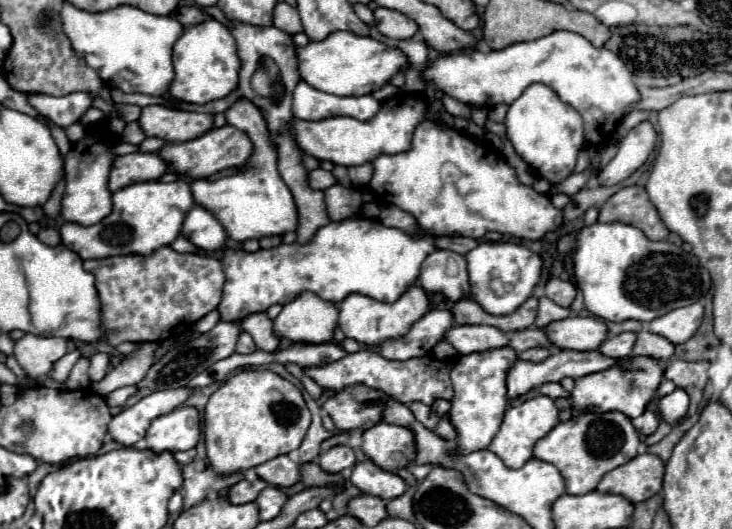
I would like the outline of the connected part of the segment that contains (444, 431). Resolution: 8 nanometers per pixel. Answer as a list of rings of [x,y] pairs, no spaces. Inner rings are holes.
[[[441,419],[441,423],[437,425],[435,433],[437,433],[439,437],[447,439],[447,441],[455,441],[455,439],[457,439],[457,431],[455,431],[455,427],[451,425],[451,421],[449,421],[449,419]]]

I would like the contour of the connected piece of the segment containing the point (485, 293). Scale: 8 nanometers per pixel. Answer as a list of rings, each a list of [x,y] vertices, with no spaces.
[[[481,241],[467,255],[469,265],[469,283],[471,295],[485,311],[491,315],[509,315],[513,313],[525,299],[531,297],[535,285],[541,275],[541,257],[527,249],[523,243],[489,243]]]

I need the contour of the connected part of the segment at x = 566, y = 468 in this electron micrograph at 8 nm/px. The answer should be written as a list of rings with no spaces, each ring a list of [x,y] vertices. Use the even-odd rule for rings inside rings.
[[[581,413],[579,417],[557,423],[543,439],[535,443],[533,455],[559,469],[565,479],[565,491],[569,495],[585,495],[595,491],[601,477],[615,467],[627,463],[637,455],[639,433],[631,425],[631,419],[623,413]]]

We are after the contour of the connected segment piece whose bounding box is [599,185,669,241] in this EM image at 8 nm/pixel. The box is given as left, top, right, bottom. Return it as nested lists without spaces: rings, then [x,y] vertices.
[[[639,185],[623,187],[605,201],[605,205],[599,211],[599,223],[611,223],[611,221],[633,225],[641,229],[645,237],[649,237],[651,241],[661,241],[667,239],[669,235],[667,227],[661,223],[657,215],[657,209],[649,201],[645,187]]]

